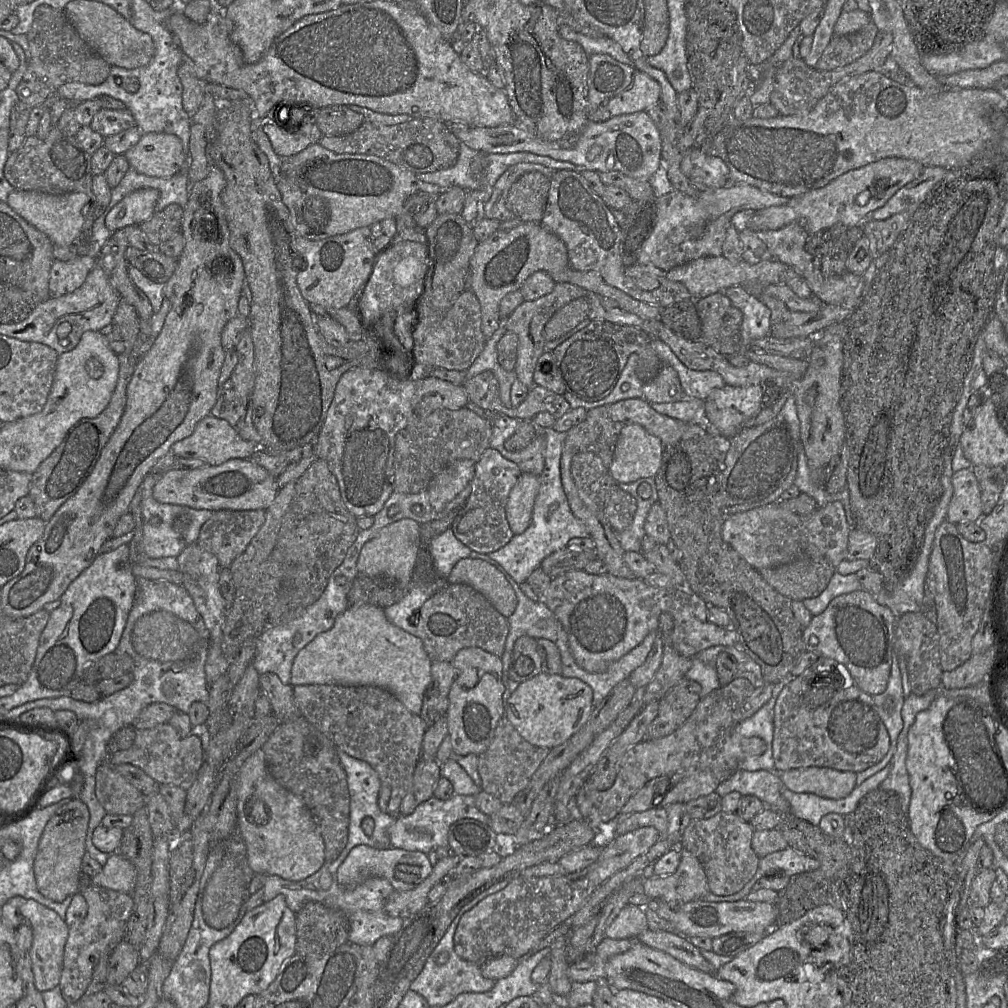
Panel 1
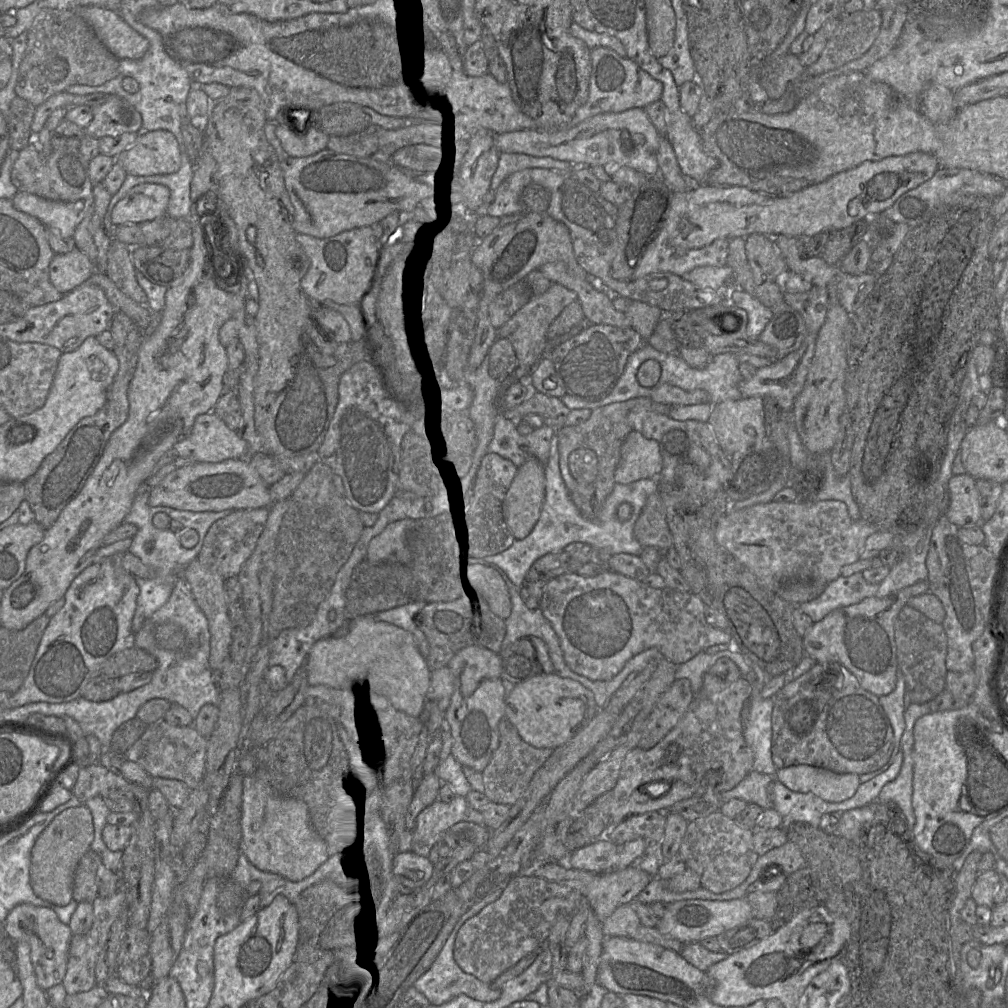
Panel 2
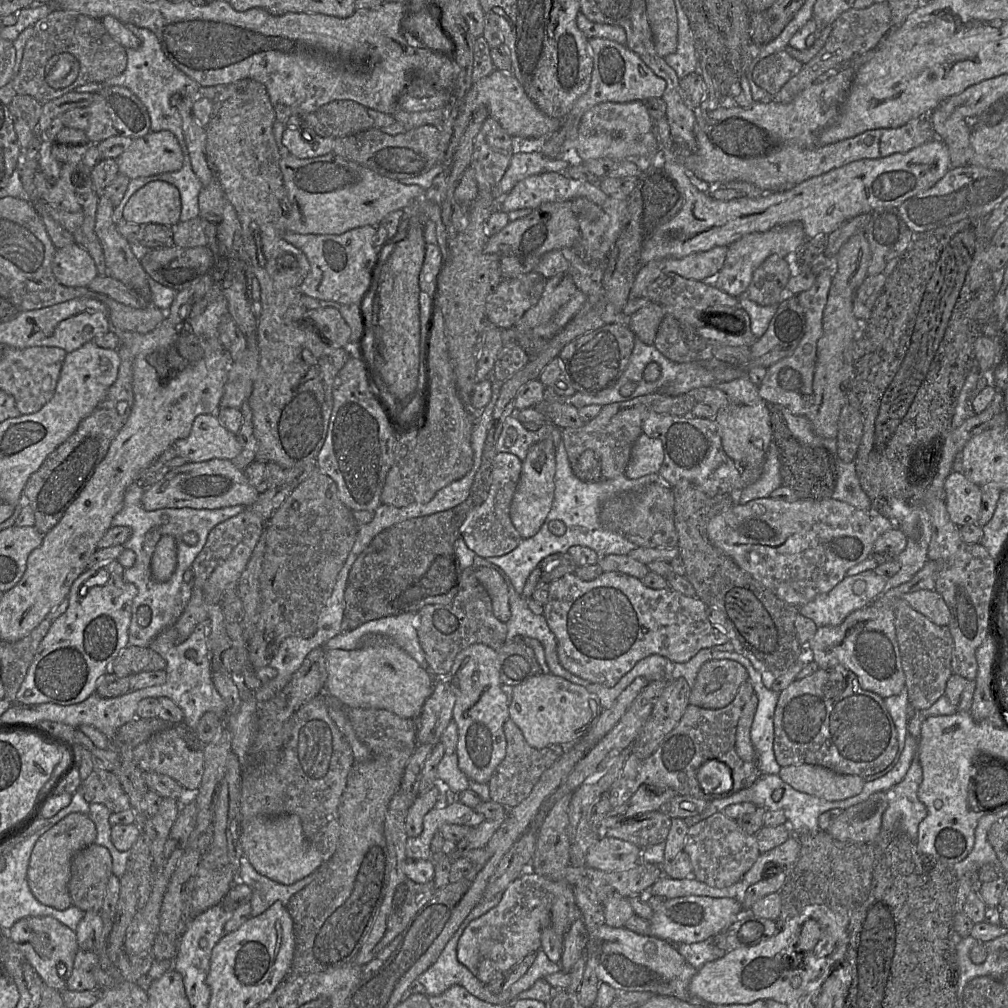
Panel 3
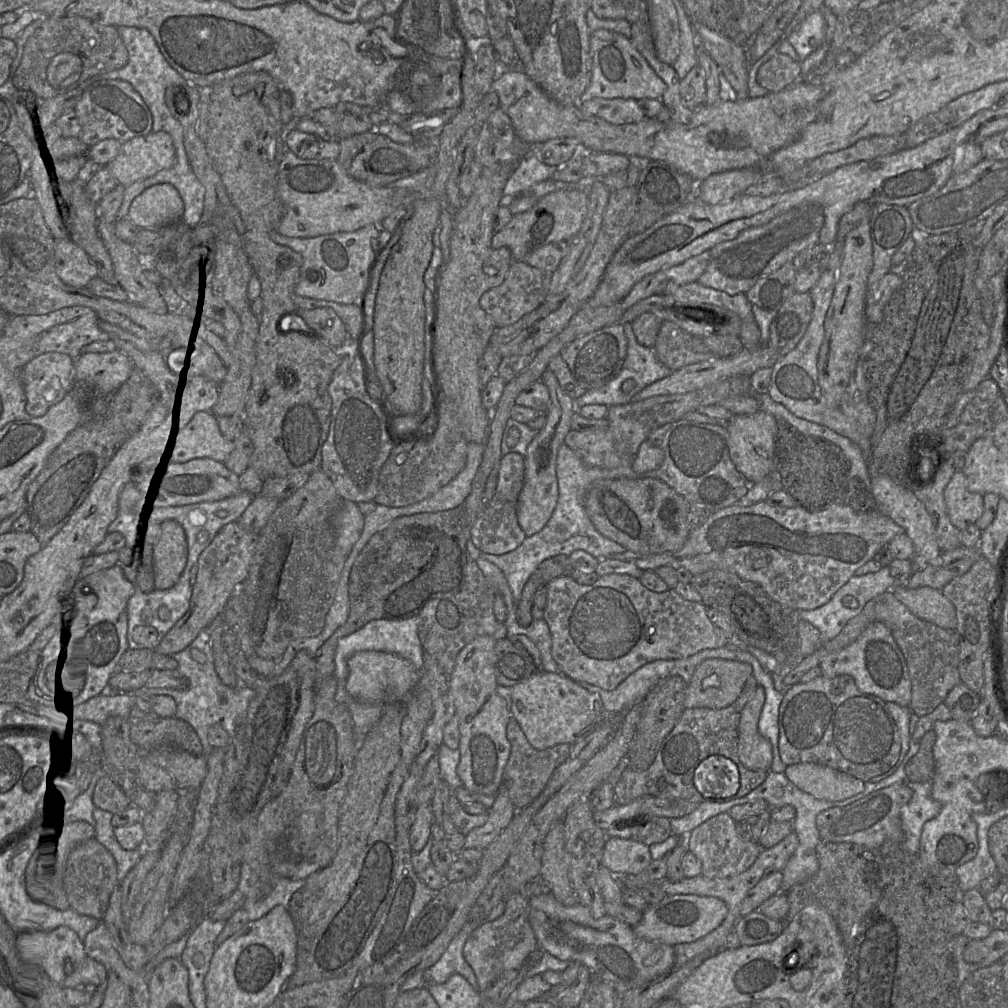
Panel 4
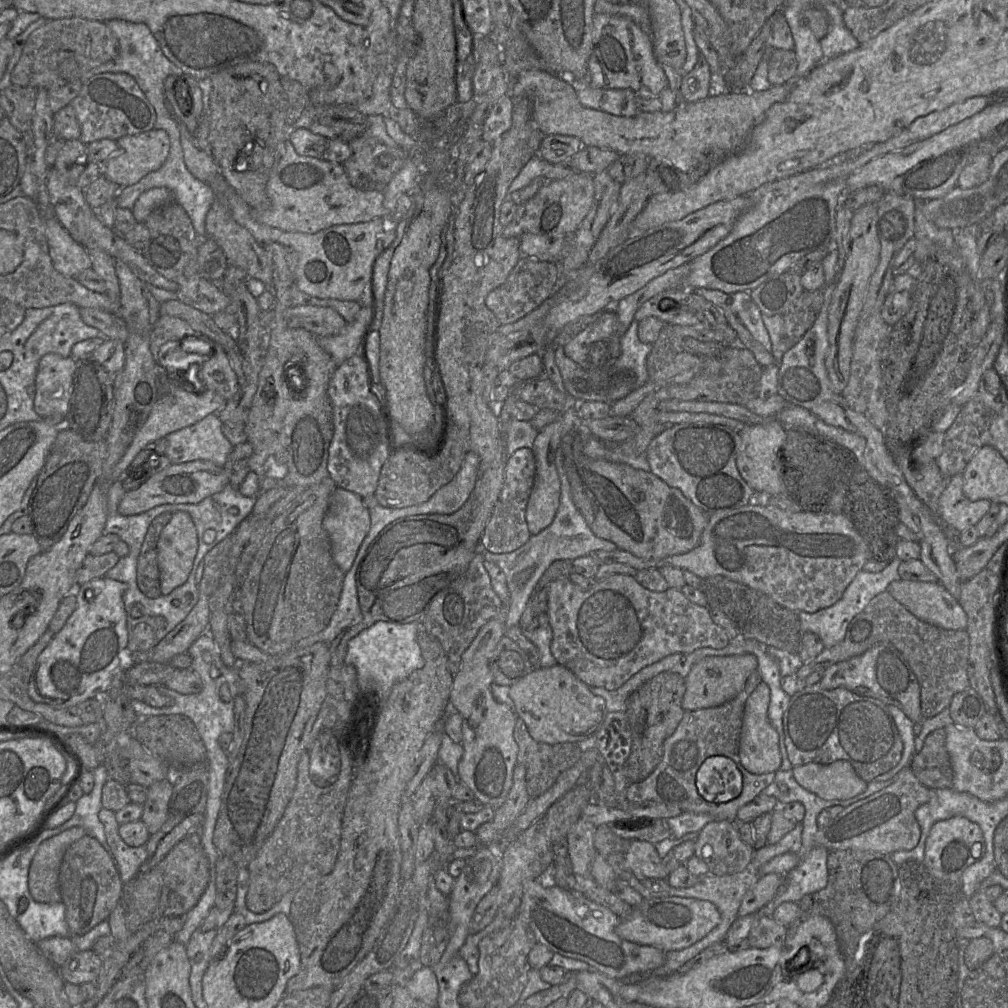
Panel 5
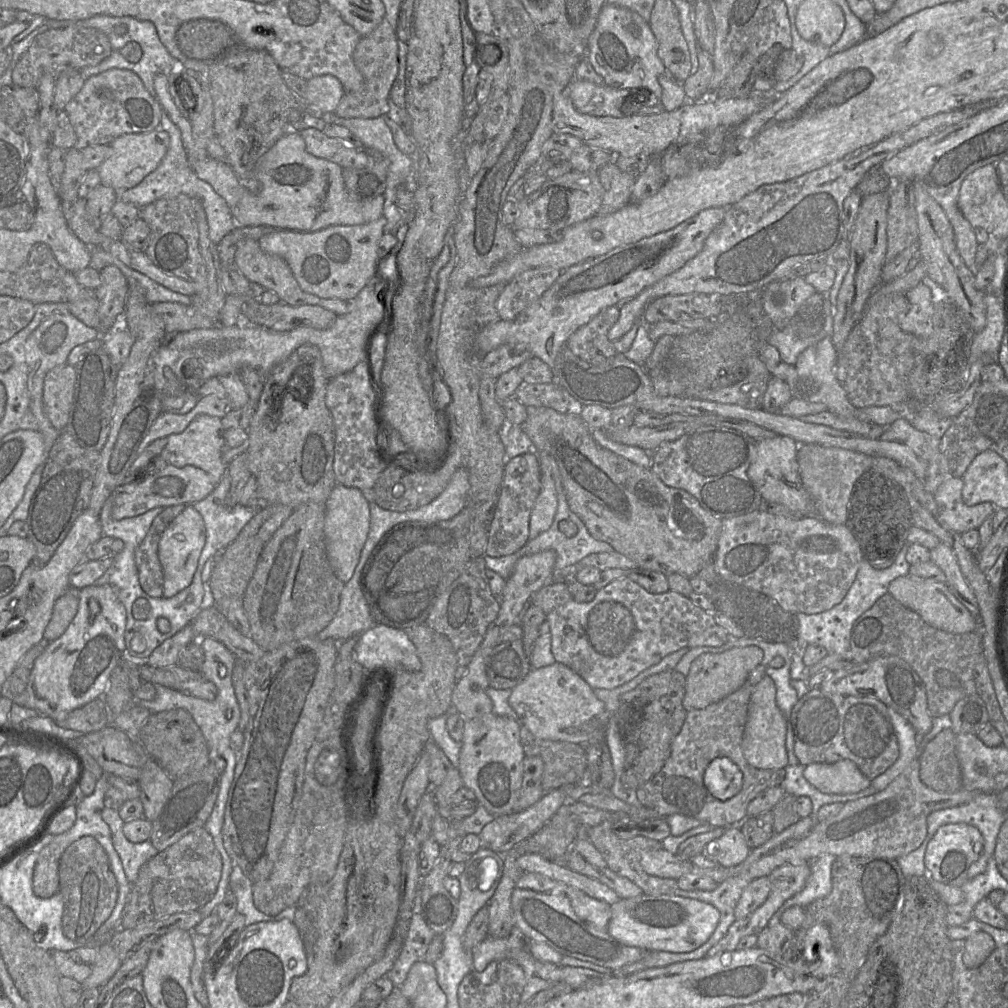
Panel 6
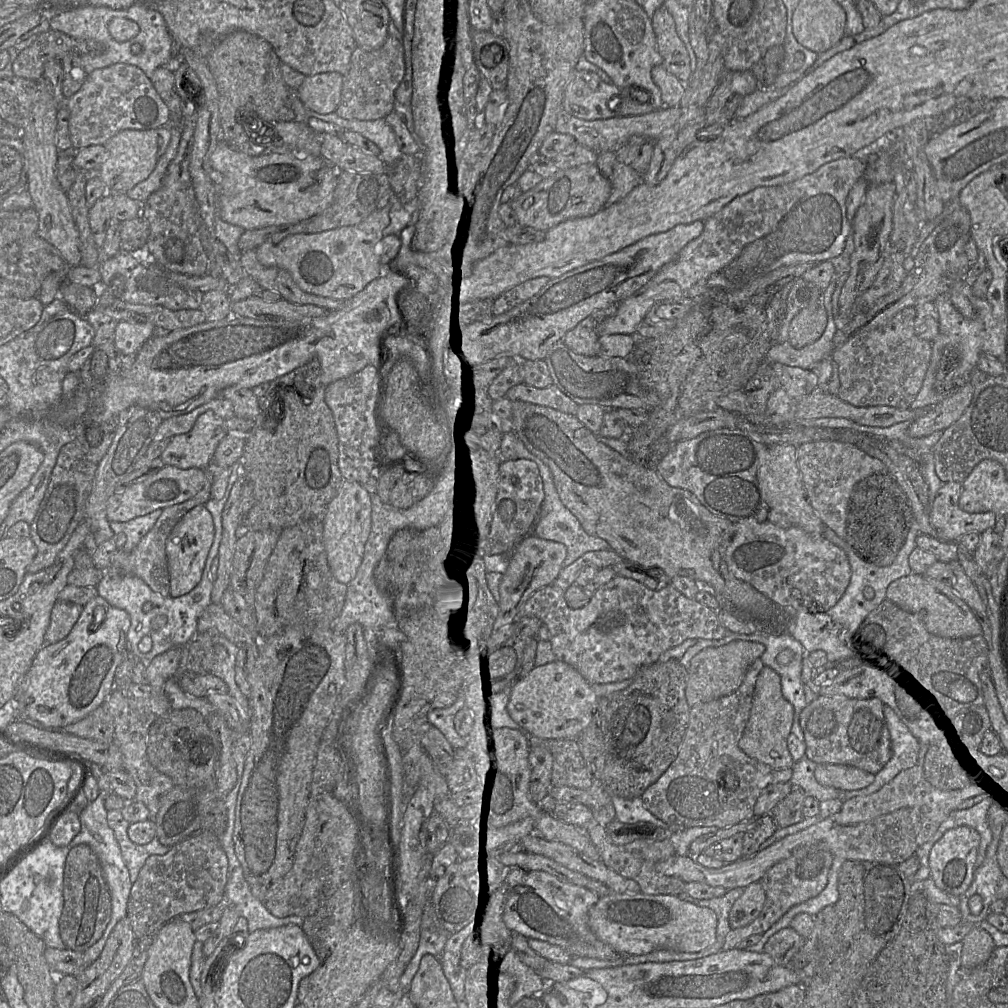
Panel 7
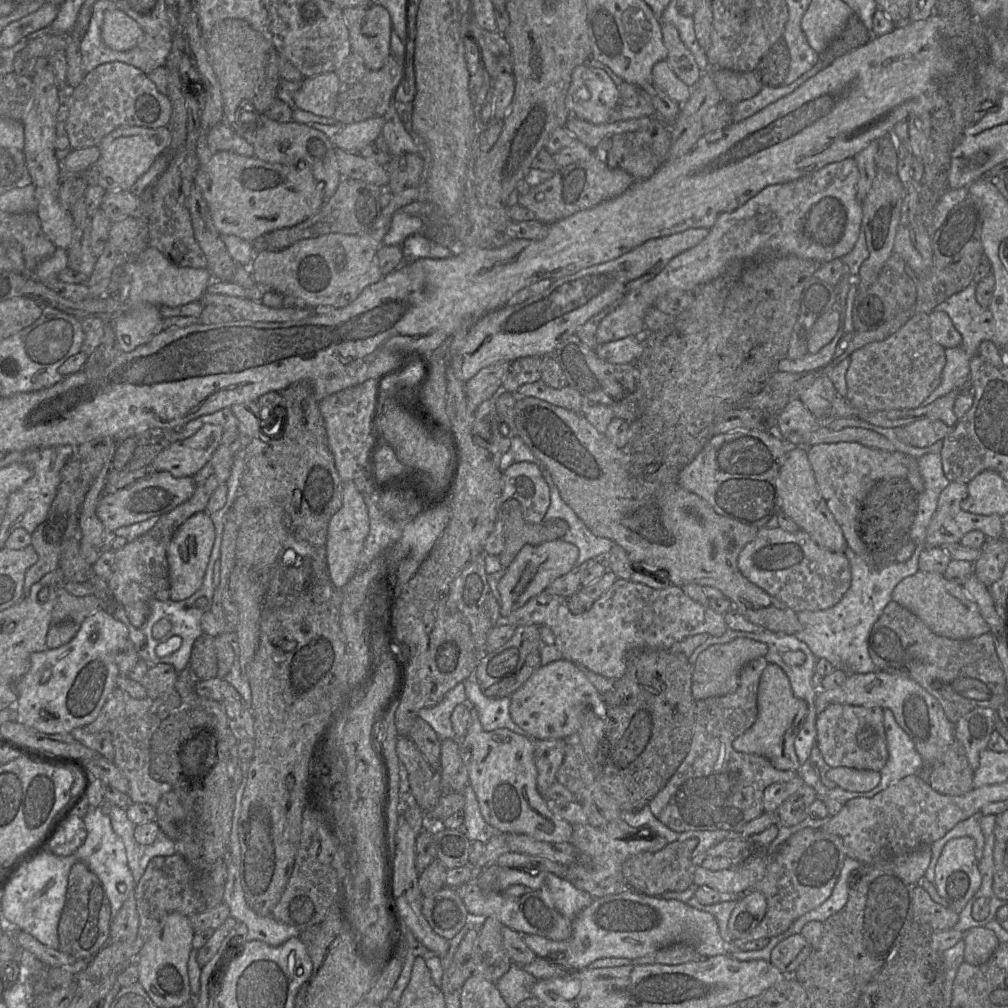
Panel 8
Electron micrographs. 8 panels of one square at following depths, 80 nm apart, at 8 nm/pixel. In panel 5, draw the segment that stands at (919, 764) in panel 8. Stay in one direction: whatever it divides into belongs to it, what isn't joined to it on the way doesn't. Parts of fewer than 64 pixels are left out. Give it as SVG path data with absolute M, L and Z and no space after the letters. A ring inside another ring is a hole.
M887 705L888 711L894 719L900 738L903 742L902 756L898 764L888 772L877 776L873 781L885 781L896 776L905 766L909 765L914 755L915 738L921 731L920 724L915 724L898 707Z

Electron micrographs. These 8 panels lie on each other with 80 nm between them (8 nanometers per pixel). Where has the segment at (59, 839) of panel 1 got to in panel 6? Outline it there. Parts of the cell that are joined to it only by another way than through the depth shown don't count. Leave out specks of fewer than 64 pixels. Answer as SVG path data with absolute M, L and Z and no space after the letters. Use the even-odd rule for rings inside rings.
M55 843L40 850L32 877L32 889L37 897L50 898L59 892L58 867L64 851Z

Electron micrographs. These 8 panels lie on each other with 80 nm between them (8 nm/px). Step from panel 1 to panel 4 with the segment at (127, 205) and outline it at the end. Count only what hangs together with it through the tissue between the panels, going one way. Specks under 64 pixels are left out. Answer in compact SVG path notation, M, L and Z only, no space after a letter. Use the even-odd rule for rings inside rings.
M170 183L155 184L132 201L127 217L139 228L161 228L182 220L184 203Z

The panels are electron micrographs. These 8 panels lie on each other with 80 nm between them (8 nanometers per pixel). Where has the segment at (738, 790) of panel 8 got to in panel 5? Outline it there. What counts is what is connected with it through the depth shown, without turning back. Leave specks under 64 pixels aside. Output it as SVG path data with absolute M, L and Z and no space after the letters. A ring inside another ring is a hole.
M754 670L742 691L732 700L716 707L688 710L675 732L664 742L663 755L653 772L639 782L630 782L626 799L630 802L658 801L677 806L682 812L707 814L716 820L735 822L738 810L762 793L775 778L775 773L754 774L741 764L739 742L745 704L748 697L762 682L758 670ZM721 755L732 759L743 776L740 795L726 803L712 803L703 798L696 788L696 774L701 764L709 757Z

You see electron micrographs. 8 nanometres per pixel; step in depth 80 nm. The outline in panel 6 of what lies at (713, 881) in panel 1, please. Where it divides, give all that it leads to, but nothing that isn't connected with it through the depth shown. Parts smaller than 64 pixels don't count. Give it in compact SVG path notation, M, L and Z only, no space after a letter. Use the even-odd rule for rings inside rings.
M730 826L725 828L719 838L710 841L701 854L719 867L733 867L743 863L750 851L739 826Z

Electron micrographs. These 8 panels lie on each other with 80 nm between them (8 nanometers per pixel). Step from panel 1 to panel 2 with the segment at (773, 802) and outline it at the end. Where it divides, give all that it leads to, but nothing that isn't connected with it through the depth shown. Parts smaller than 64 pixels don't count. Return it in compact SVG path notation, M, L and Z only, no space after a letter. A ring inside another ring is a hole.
M750 772L733 789L716 794L720 804L725 803L726 799L737 798L747 803L755 803L763 809L773 808L770 799L770 785L775 776L765 773Z

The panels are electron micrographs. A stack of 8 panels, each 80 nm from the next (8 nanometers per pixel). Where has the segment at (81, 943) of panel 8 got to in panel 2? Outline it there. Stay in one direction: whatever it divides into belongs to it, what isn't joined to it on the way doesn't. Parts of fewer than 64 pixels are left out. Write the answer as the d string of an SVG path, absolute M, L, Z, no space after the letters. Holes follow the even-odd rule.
M88 850L80 859L73 879L72 896L77 903L92 903L98 897L97 869L103 865L99 854Z

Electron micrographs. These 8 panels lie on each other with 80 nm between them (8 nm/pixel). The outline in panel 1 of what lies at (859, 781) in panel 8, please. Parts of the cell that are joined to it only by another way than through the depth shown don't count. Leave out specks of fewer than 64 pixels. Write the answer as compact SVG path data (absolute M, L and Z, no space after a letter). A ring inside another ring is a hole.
M803 767L777 771L783 785L797 793L813 793L820 797L841 799L857 786L857 773L828 767Z

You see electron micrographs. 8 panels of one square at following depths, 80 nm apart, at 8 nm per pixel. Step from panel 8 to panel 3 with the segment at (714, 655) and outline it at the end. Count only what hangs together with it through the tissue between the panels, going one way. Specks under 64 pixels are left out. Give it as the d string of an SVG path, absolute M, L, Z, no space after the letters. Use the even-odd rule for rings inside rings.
M710 660L704 663L691 687L689 704L718 709L730 704L742 683L749 679L746 668L729 660Z

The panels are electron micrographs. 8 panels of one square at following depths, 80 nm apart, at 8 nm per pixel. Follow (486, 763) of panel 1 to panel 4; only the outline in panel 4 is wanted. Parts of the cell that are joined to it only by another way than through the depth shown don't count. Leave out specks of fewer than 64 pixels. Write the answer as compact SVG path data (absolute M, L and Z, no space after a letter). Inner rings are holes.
M511 713L507 723L506 735L511 750L503 771L503 785L508 787L508 794L514 806L521 809L531 803L543 791L554 770L570 756L572 744L560 743L545 749L535 749Z

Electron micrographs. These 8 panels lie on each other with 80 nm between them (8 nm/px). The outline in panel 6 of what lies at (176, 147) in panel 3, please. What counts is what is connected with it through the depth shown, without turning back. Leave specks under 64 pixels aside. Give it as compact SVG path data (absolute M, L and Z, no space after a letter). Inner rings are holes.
M160 128L117 137L109 144L110 156L97 168L101 182L117 192L135 187L159 166L168 151L169 143L170 135Z

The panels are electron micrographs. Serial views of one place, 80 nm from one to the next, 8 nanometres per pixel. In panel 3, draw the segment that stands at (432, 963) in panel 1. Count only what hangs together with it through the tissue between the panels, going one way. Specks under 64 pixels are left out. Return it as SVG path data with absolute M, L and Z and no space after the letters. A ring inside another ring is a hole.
M463 921L446 944L436 962L423 972L417 980L426 988L428 995L440 995L451 986L458 984L472 995L492 1004L511 1004L510 991L492 993L487 984L481 982L457 959L458 941L469 922Z

